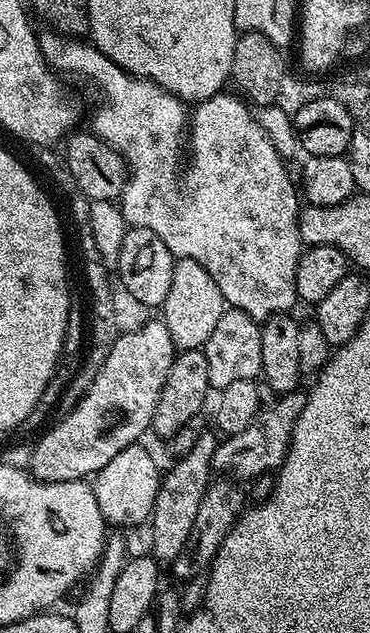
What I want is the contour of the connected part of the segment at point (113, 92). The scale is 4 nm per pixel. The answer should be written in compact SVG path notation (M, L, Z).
M52 31L42 32L39 40L45 64L54 73L94 81L101 88L101 106L93 117L91 129L125 160L127 176L119 208L126 226L147 227L147 231L155 231L155 235L167 243L167 251L171 251L174 258L203 263L207 275L219 283L226 306L243 310L259 323L277 314L288 314L299 301L295 291L295 267L299 267L303 248L297 205L299 189L293 186L289 169L280 151L273 146L268 131L253 118L254 110L240 96L232 97L229 91L196 102L189 117L189 162L185 170L181 170L180 145L185 133L186 102L154 81L126 73L88 40L63 37Z

